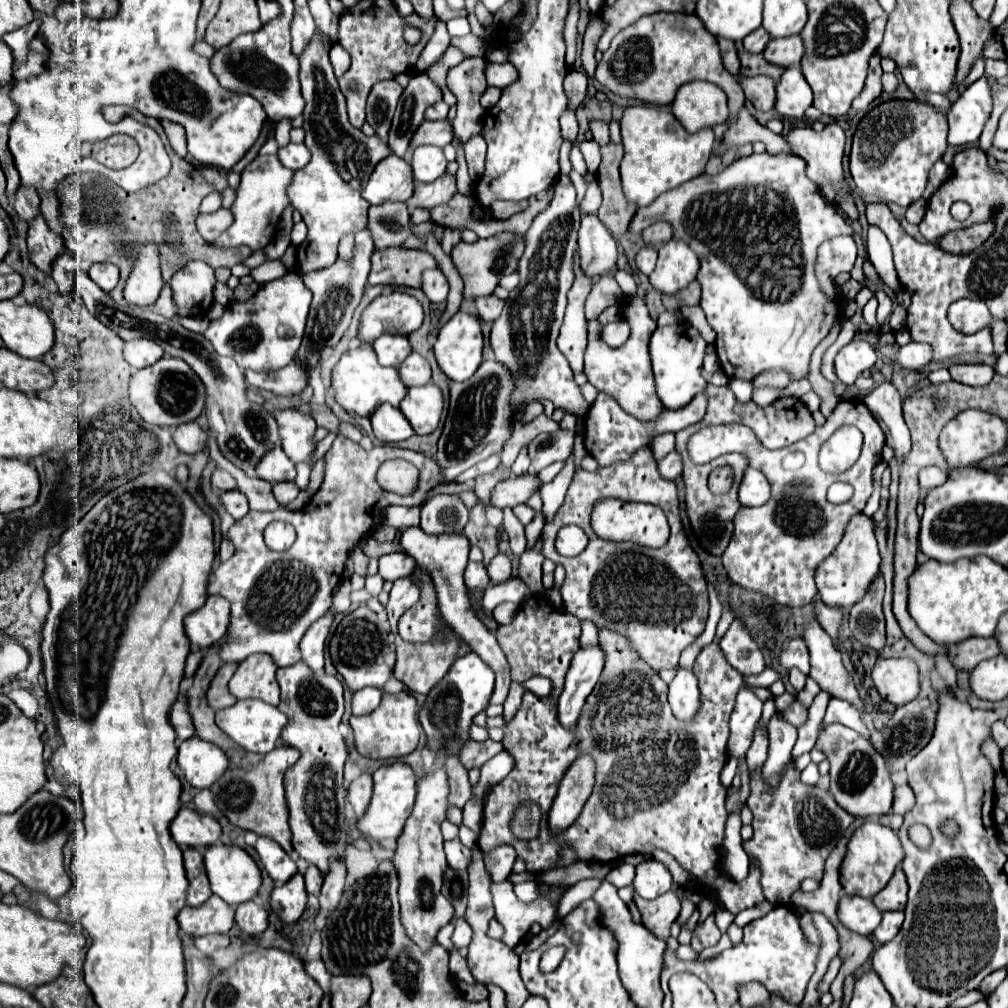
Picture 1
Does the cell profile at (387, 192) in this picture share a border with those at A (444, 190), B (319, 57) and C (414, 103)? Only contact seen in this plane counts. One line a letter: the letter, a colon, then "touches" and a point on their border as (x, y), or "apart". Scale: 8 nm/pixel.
A: touches (412, 192)
B: touches (369, 178)
C: touches (399, 156)

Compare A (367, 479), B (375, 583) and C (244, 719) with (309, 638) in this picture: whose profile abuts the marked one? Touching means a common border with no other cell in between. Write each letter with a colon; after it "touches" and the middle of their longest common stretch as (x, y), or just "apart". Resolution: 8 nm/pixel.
A: touches (305, 633)
B: apart
C: apart

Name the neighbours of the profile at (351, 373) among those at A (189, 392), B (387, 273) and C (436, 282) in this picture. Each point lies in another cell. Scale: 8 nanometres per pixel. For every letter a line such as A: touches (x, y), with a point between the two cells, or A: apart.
A: apart
B: apart
C: apart

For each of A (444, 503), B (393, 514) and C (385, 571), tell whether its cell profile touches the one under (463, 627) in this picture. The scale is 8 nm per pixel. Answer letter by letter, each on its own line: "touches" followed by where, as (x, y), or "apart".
A: touches (438, 533)
B: touches (409, 527)
C: touches (411, 557)

